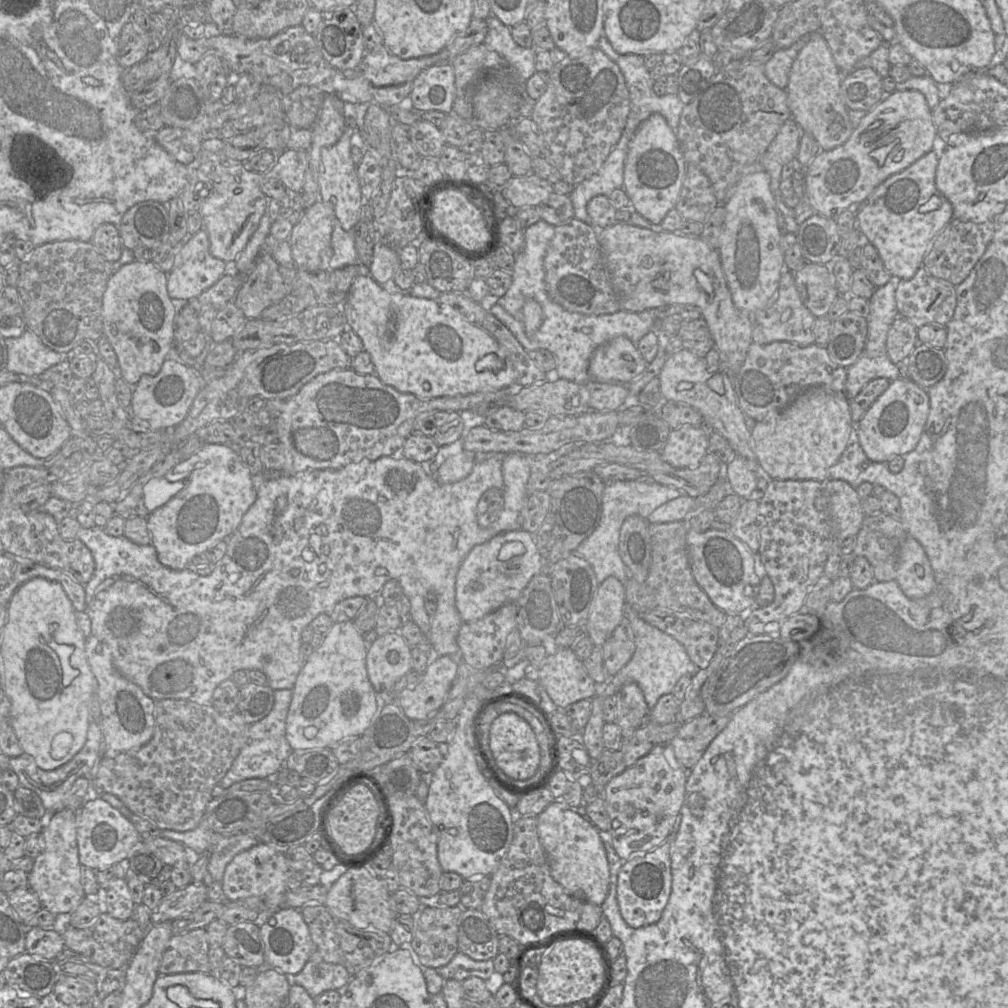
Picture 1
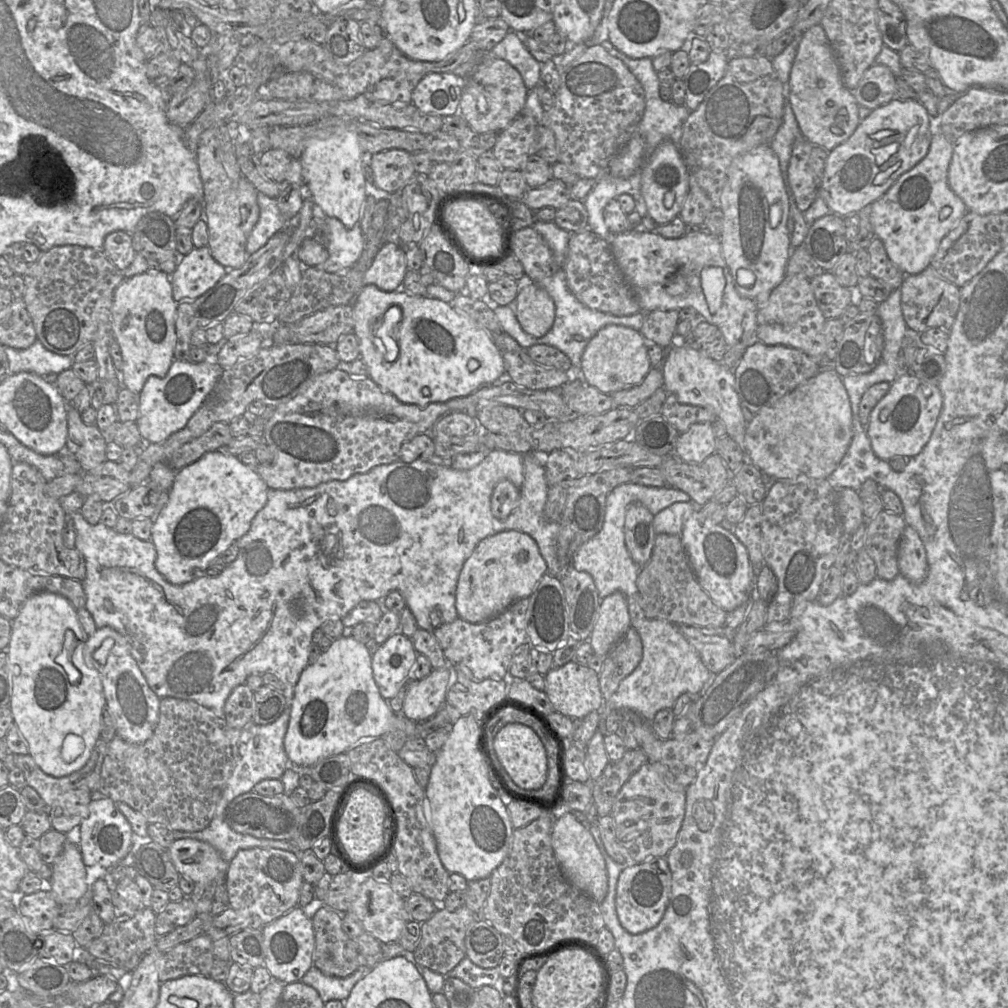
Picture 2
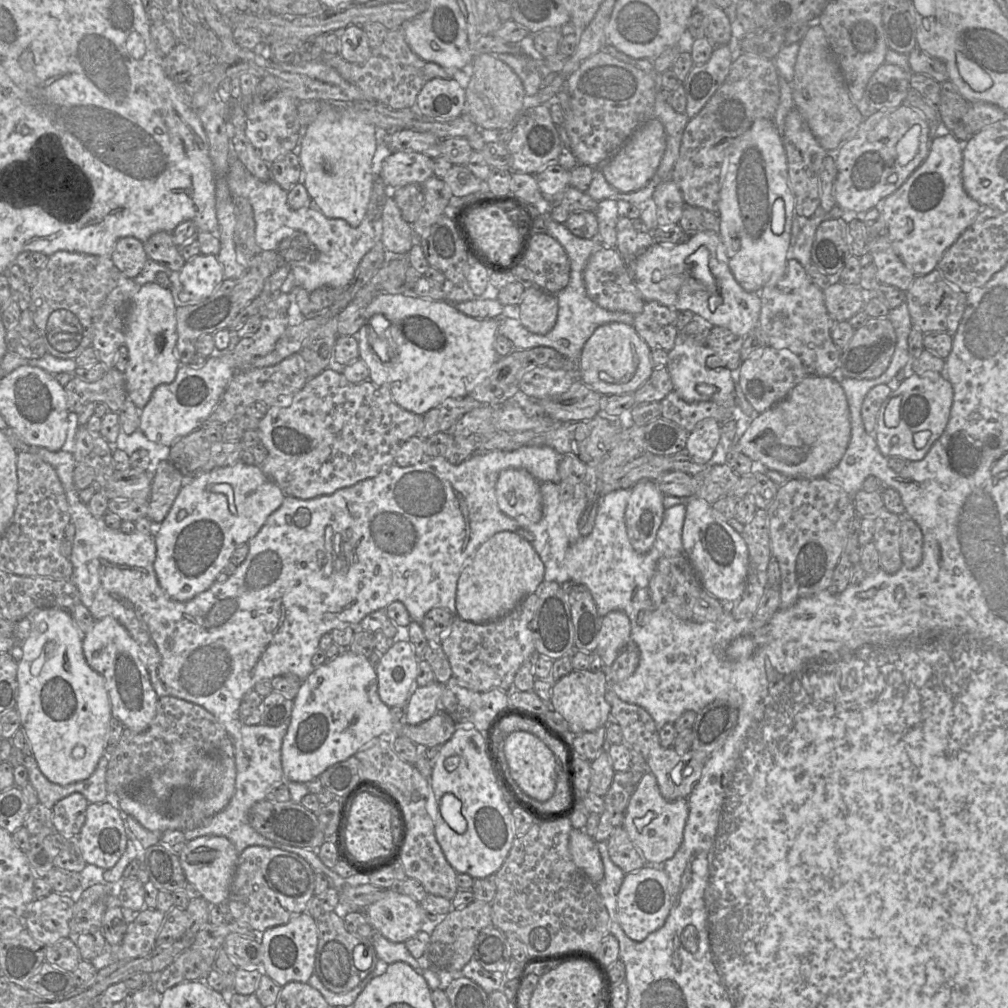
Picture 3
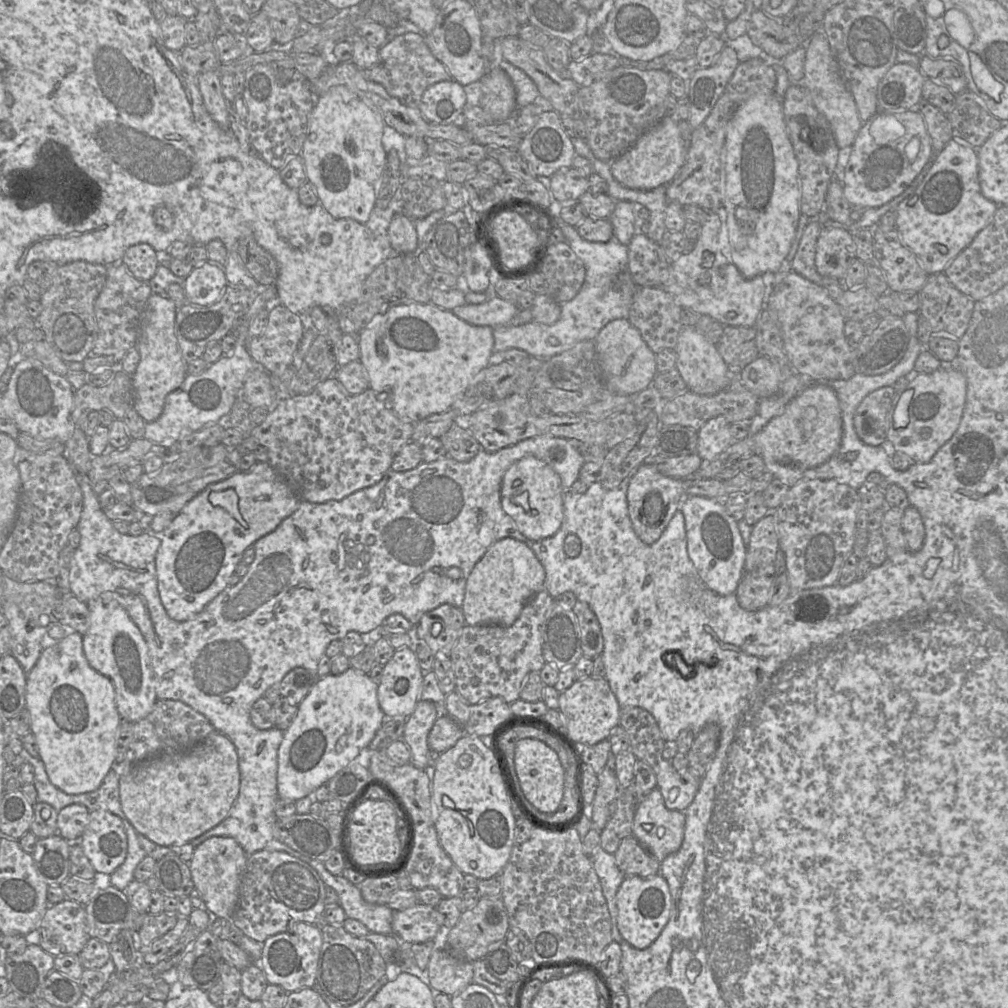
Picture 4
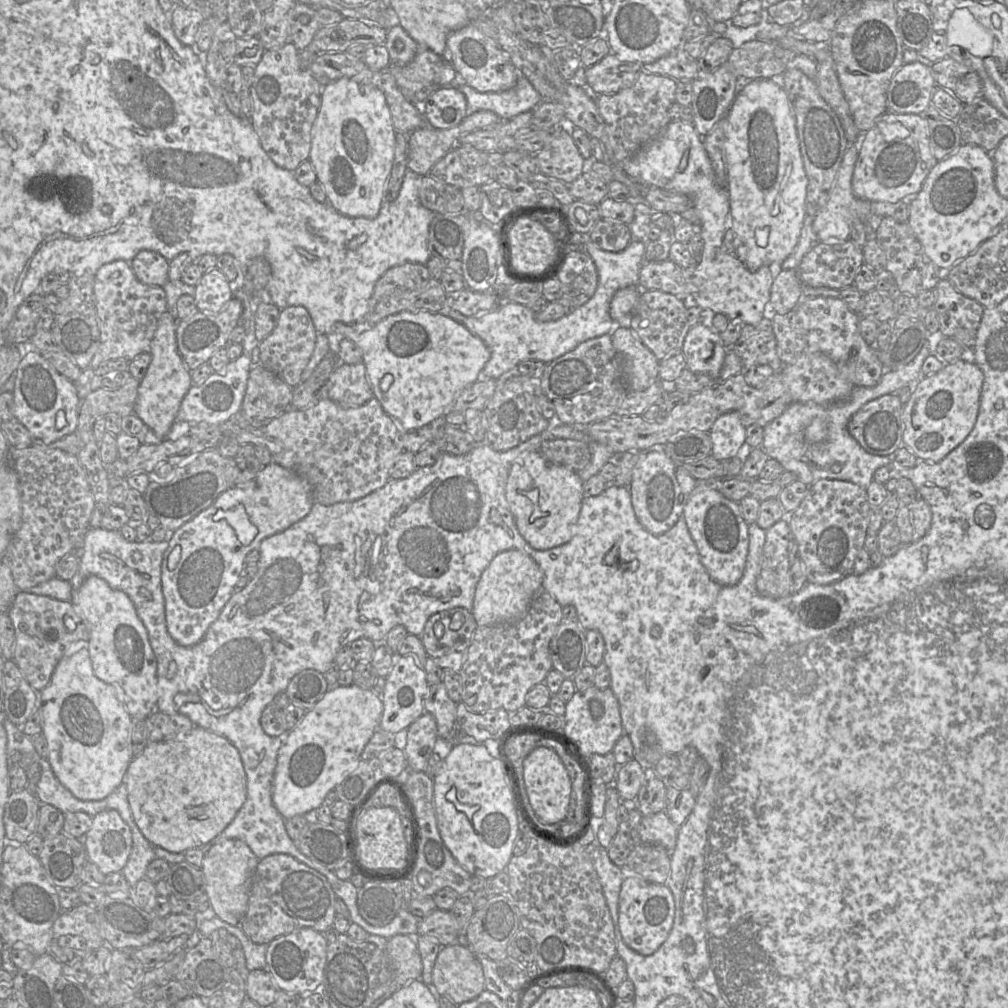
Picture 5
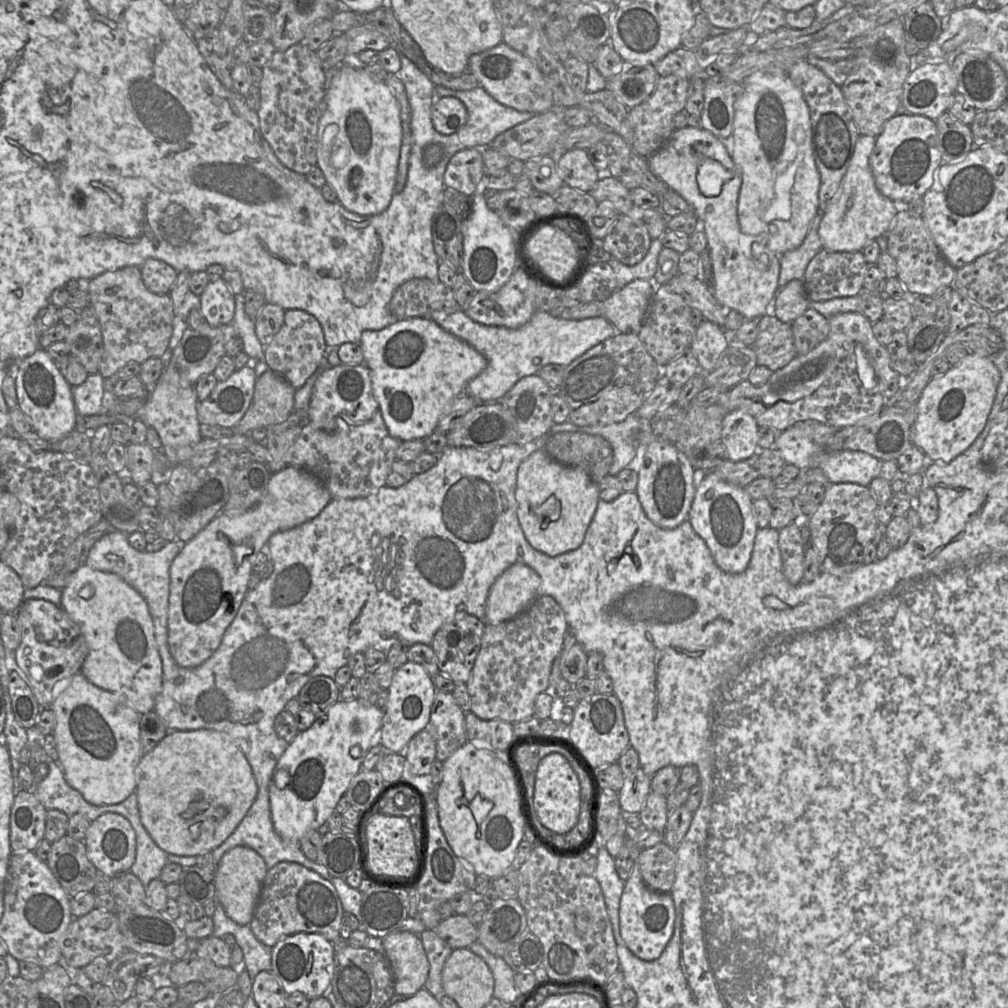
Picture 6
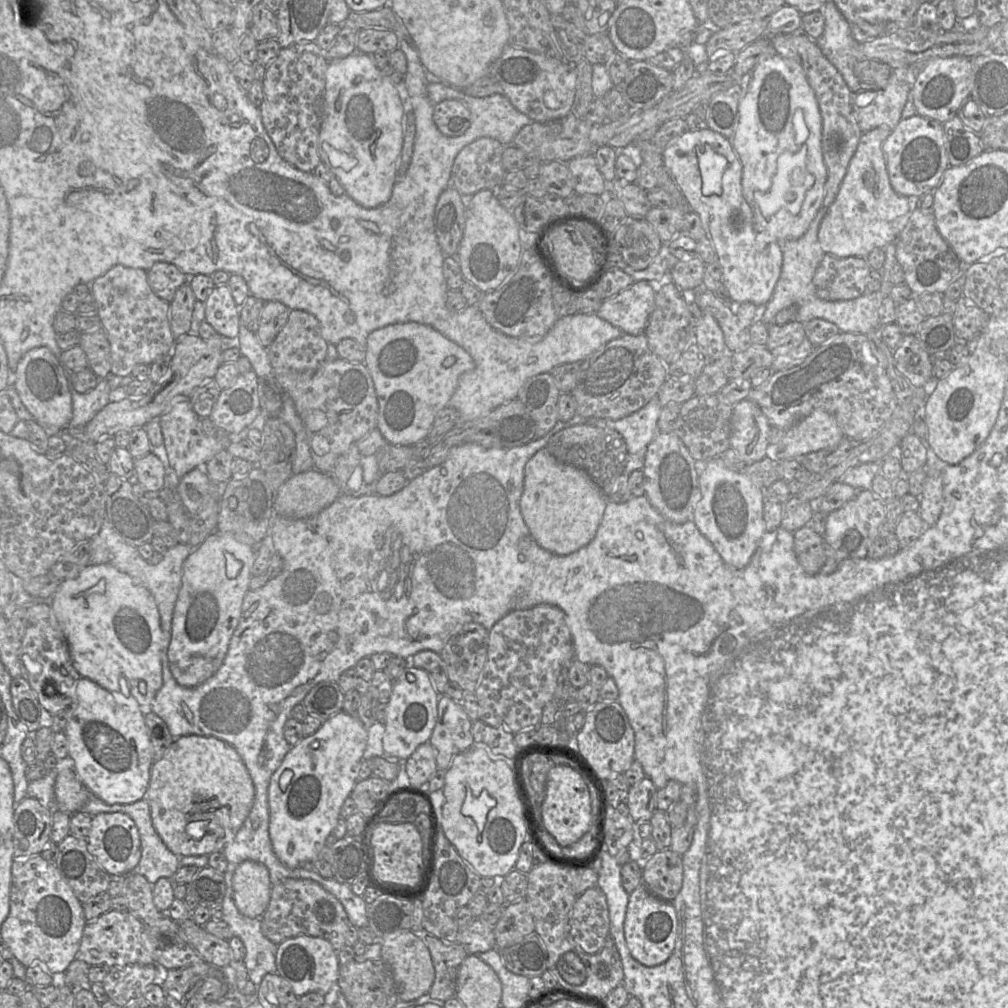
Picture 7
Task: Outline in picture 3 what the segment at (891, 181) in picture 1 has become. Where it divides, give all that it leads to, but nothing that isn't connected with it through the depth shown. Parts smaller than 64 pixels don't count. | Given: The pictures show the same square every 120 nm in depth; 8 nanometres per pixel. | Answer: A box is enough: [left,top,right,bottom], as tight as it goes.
[879,133,983,276]

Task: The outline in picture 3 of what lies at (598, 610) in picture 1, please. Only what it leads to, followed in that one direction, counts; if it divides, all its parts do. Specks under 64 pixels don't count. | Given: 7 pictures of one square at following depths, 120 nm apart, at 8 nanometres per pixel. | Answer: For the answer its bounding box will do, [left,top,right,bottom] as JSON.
[595,610,630,667]

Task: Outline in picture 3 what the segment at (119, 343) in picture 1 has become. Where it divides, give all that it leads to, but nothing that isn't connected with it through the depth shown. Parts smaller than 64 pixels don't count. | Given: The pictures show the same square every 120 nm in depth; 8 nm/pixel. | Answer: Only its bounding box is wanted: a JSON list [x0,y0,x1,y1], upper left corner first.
[124,282,180,410]

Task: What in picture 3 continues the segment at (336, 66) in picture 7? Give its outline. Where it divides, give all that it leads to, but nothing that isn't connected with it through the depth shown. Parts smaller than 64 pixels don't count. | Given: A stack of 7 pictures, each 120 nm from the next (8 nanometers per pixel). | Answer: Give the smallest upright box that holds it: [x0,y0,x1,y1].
[297,108,377,228]

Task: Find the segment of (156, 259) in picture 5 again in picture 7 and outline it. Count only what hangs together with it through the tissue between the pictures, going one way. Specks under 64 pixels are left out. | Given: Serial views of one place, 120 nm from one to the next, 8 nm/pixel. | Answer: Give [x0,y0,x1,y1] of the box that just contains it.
[147,261,188,303]

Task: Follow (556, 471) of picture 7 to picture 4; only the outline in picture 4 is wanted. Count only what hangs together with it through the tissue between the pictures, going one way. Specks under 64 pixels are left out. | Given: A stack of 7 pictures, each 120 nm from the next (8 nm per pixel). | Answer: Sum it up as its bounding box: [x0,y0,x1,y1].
[502,456,564,541]

